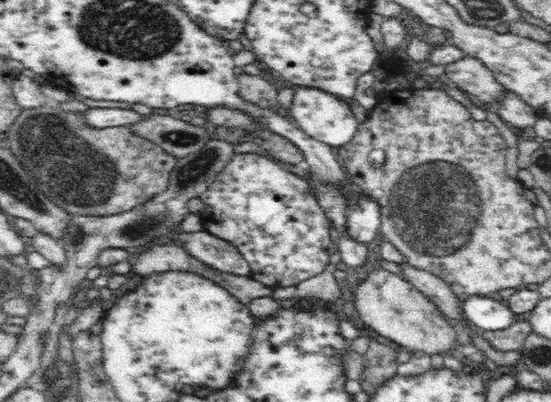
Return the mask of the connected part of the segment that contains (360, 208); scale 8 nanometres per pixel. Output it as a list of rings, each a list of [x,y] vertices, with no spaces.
[[[360,194],[358,202],[352,210],[346,212],[346,230],[348,234],[364,246],[374,246],[378,242],[378,230],[382,228],[382,212],[380,206],[368,196]]]

